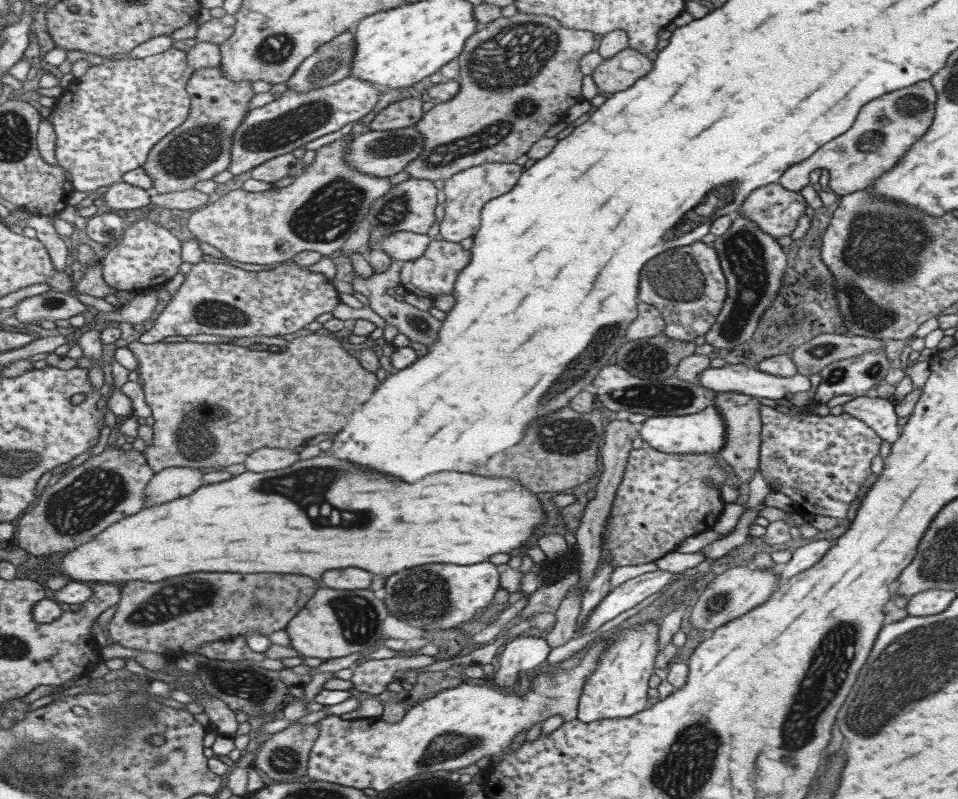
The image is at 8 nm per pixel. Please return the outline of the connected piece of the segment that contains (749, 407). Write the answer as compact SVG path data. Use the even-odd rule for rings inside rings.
M717 392L713 404L719 408L725 418L726 444L719 450L719 456L724 458L739 482L750 482L760 466L760 450L762 421L759 415L760 402L754 396L741 392Z

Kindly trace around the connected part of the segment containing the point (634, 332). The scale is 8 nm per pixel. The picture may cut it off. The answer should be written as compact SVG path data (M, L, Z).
M639 302L637 304L638 316L627 326L625 339L638 340L663 334L666 321L661 312L651 304Z

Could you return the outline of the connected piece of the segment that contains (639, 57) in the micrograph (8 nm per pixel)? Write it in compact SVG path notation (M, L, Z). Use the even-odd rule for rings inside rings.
M628 47L616 56L606 58L591 76L599 93L611 96L616 92L626 91L642 76L651 72L652 67L653 62L645 54Z

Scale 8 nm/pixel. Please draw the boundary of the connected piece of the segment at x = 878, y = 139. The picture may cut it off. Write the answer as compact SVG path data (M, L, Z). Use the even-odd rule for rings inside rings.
M929 81L893 91L866 104L854 124L841 136L830 140L810 158L793 164L777 180L784 188L800 192L809 182L809 174L816 169L827 169L829 187L840 198L856 191L868 189L877 178L895 167L910 151L920 136L924 136L934 120L937 94Z

